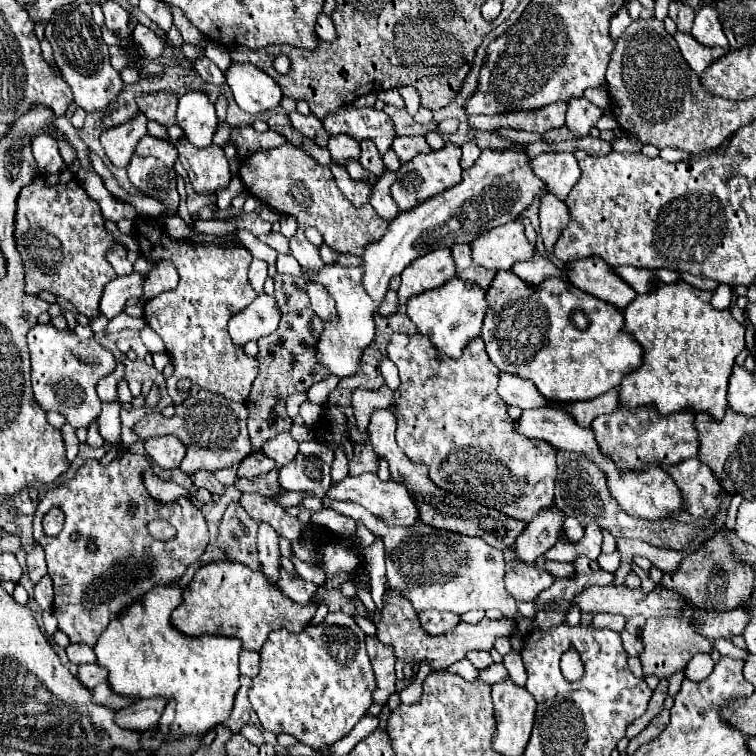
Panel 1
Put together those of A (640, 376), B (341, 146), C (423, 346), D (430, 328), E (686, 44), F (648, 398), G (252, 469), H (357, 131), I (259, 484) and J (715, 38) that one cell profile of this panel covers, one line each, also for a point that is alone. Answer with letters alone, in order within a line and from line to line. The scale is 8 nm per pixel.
A F
B
C
D
E
G
H
I
J

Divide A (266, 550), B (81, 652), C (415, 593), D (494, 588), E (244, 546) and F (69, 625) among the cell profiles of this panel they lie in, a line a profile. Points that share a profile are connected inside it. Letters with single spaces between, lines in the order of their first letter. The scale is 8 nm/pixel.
A
B
C D
E
F

